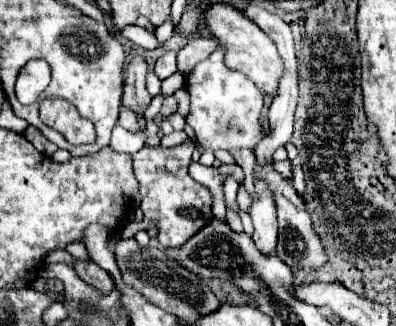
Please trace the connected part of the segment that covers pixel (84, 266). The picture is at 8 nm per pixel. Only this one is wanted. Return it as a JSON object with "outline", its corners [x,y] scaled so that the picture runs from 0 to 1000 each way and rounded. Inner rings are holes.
{"outline":[[[192,794],[187,825],[192,825],[197,850],[207,862],[217,862],[222,874],[232,874],[232,880],[242,880],[253,893],[283,893],[288,887],[288,862],[278,856],[278,844],[263,825],[253,825],[242,807]]]}

